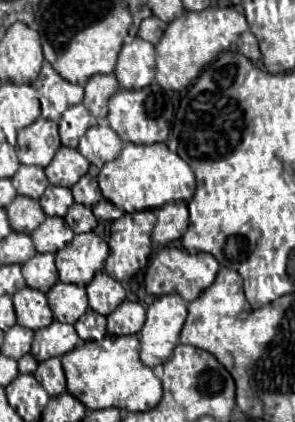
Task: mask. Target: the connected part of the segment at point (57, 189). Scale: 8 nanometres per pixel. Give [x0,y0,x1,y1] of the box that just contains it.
[39,184,73,216]

